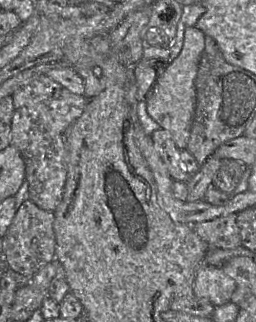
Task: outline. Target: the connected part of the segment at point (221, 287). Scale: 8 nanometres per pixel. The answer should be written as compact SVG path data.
M203 264L196 273L193 294L221 306L230 302L235 289L236 282L221 267Z

